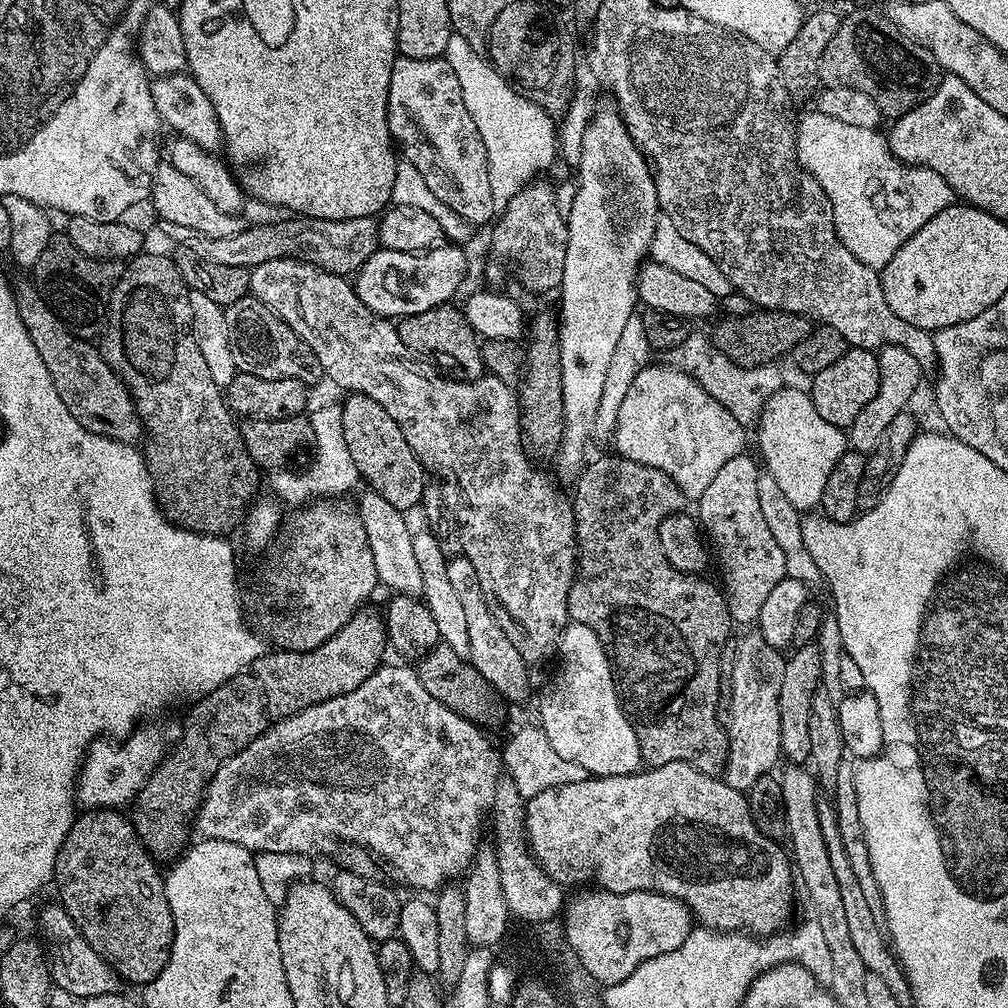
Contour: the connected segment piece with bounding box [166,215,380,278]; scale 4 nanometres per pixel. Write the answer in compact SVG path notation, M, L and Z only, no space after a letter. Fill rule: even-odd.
M375 215L345 220L308 218L303 222L296 218L288 219L292 220L284 220L281 224L260 224L257 228L246 226L238 234L230 234L230 238L210 238L206 234L198 234L198 230L190 230L190 226L177 224L167 225L166 231L173 245L180 244L189 250L194 250L195 254L206 262L248 269L262 266L262 262L270 262L274 258L301 256L322 272L348 278L359 272L365 262L378 251L380 226Z

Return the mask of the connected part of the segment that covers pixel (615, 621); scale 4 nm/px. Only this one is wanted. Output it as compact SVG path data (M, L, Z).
M619 454L611 455L598 457L592 473L581 471L575 477L575 479L577 478L577 488L576 493L570 496L570 503L572 517L576 520L576 543L582 547L579 549L576 561L576 577L572 580L568 595L568 615L575 623L590 626L590 630L594 630L594 634L598 634L602 646L608 652L624 715L628 717L634 734L638 738L641 761L648 768L666 766L670 762L686 762L699 772L704 772L708 776L716 776L723 773L728 757L728 734L716 710L720 697L720 662L725 655L723 646L728 634L732 628L734 629L732 615L728 613L728 601L725 600L723 591L717 585L715 588L710 581L704 580L708 578L700 574L680 572L674 566L670 566L670 562L666 562L666 558L662 554L658 542L658 526L662 526L666 517L681 511L686 504L678 485L666 474L662 474L662 470L654 470L654 466L646 466L642 462L628 460Z

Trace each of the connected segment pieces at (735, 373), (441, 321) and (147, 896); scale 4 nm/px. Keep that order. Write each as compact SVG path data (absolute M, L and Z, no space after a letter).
M690 332L686 340L678 347L667 349L664 354L665 363L673 368L682 369L683 372L694 377L700 386L712 398L721 402L730 414L733 414L740 425L745 428L755 425L759 419L761 410L766 400L783 387L784 380L777 365L760 365L758 367L738 366L734 361L722 354L714 345L713 339L700 332Z
M451 303L439 304L434 306L434 310L422 310L422 314L403 317L396 324L396 333L411 352L424 358L431 358L435 367L445 373L455 374L466 380L476 380L485 375L480 353L482 340L468 324L463 311L459 307L452 307Z
M93 808L77 815L56 859L54 885L60 891L58 900L68 912L68 919L121 981L129 980L137 986L158 978L170 958L176 933L174 914L170 914L170 902L166 902L164 876L156 867L157 861L140 841L131 819L115 808Z

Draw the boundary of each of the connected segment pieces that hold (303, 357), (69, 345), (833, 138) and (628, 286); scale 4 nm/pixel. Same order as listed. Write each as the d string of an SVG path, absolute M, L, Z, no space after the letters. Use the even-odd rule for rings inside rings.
M249 294L225 307L224 316L230 351L234 354L234 366L237 372L254 374L258 378L294 378L309 386L315 385L316 379L321 379L320 363L314 350L310 350L304 339L294 334L294 330L290 330L290 326L286 326L286 322L274 310L270 310L270 306L266 306L255 296Z
M17 283L14 291L18 314L30 334L30 342L34 342L42 362L46 362L46 370L50 370L50 378L58 390L58 398L62 398L64 404L71 405L72 395L76 392L74 415L83 428L123 444L135 445L136 439L139 436L141 439L142 436L141 418L136 412L135 402L128 395L128 387L119 374L104 361L101 349L95 343L79 340L49 308L48 301L37 294L35 283Z
M826 114L812 116L804 120L803 135L800 137L800 155L804 164L808 164L816 172L827 189L830 206L834 214L834 226L840 241L866 266L883 270L886 262L894 258L894 254L907 242L934 214L942 214L954 202L952 188L942 178L942 174L934 174L934 170L921 168L899 160L890 150L887 135L877 129L863 129L846 125Z
M615 110L597 111L582 136L580 177L575 177L574 191L568 222L566 242L566 267L562 269L562 282L558 289L560 308L562 406L564 407L564 433L562 434L558 461L564 472L575 473L584 460L584 447L594 435L593 420L599 408L606 372L617 349L626 321L637 311L637 273L642 261L649 255L652 235L660 212L656 197L656 178L641 147L632 139L624 119Z

